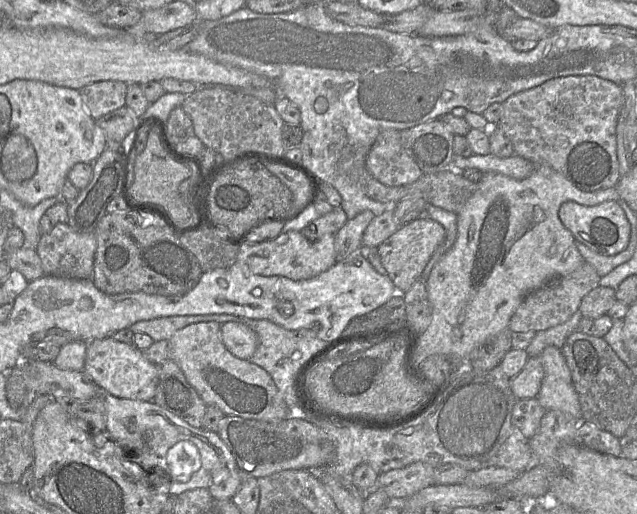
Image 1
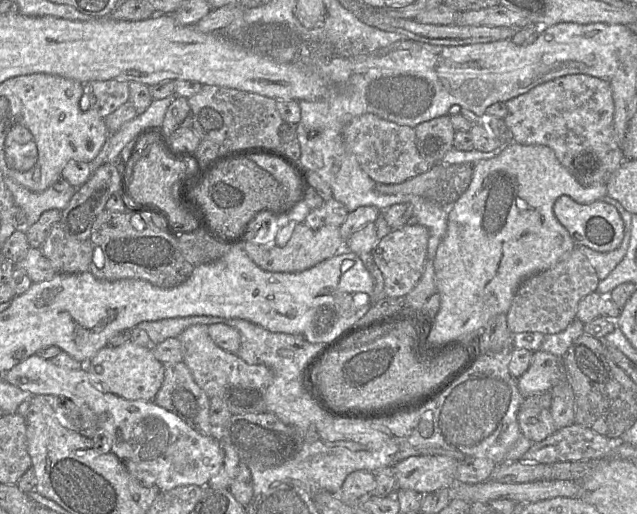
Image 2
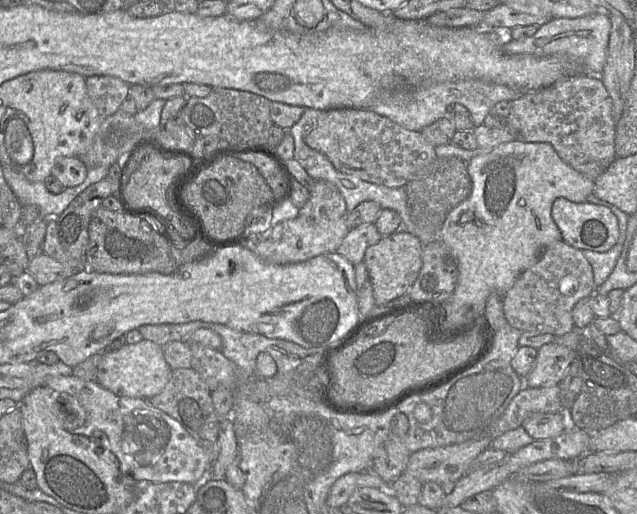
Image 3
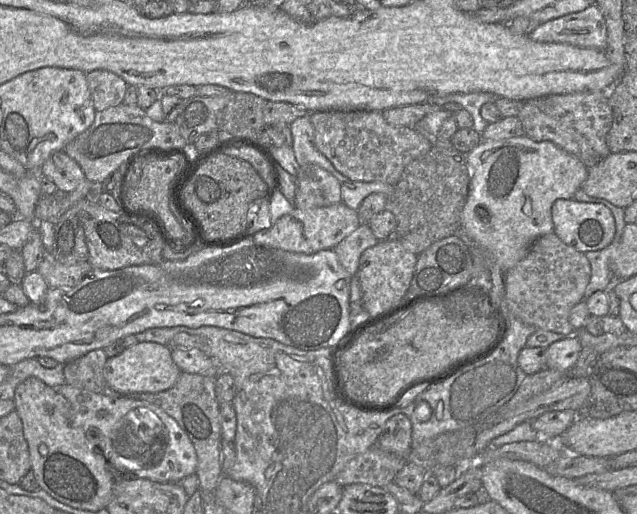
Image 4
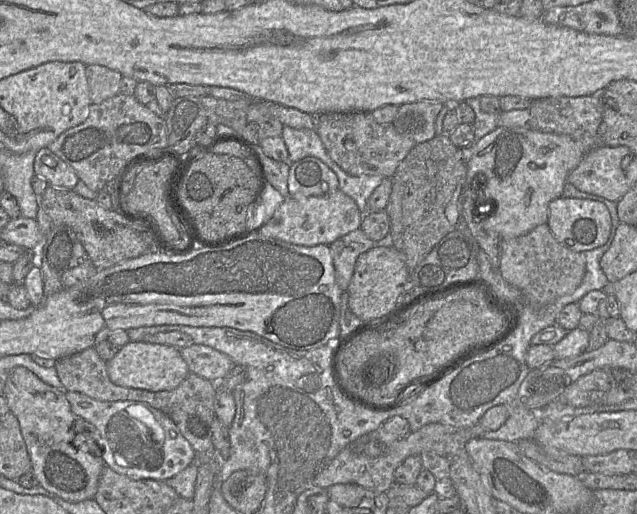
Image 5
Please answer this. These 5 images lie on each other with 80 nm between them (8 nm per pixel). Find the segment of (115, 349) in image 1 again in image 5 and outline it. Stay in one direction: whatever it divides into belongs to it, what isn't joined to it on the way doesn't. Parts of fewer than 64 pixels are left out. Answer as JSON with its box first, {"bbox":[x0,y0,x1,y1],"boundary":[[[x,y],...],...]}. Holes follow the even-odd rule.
{"bbox":[106,341,190,392],"boundary":[[[143,341],[128,342],[106,364],[110,380],[117,386],[151,392],[170,391],[190,374],[180,349]]]}

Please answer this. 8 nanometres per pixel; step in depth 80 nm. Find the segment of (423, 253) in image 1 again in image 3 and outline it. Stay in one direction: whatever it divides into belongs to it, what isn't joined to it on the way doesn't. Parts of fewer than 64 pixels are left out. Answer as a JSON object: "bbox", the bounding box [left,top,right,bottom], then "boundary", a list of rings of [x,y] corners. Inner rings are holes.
{"bbox":[363,230,423,306],"boundary":[[[403,230],[384,236],[377,244],[367,248],[363,261],[369,274],[373,297],[377,306],[407,294],[421,270],[422,251],[423,244],[421,241]]]}

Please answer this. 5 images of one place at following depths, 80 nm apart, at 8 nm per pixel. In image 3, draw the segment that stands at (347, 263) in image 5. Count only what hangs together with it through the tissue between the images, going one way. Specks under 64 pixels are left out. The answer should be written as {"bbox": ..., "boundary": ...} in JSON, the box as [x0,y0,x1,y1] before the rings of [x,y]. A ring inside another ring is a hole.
{"bbox":[336,223,382,266],"boundary":[[[374,223],[362,224],[349,231],[336,252],[356,266],[363,261],[367,248],[377,244],[382,237]]]}

